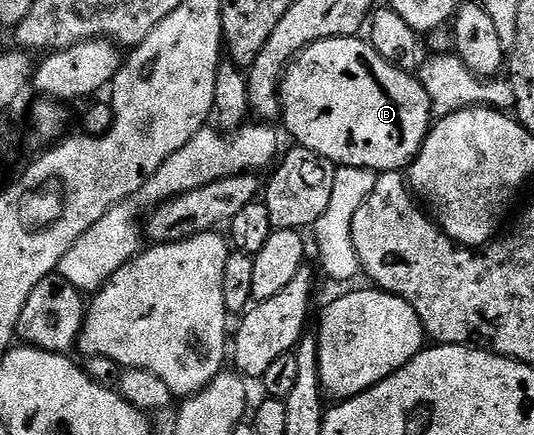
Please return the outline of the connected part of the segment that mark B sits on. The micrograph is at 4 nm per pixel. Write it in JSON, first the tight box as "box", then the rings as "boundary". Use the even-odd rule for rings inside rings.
{"box":[281,37,435,174],"boundary":[[[332,37],[316,41],[314,45],[308,45],[294,61],[289,64],[285,78],[281,80],[281,117],[285,125],[289,128],[289,133],[294,137],[296,144],[302,149],[310,149],[327,159],[331,159],[334,165],[340,167],[367,168],[376,170],[378,174],[391,173],[394,171],[404,170],[413,164],[413,158],[420,151],[421,145],[425,142],[425,137],[429,134],[431,126],[435,121],[435,112],[431,98],[428,97],[427,91],[421,82],[420,76],[409,73],[397,65],[392,65],[379,51],[375,51],[368,40],[356,37]]]}

